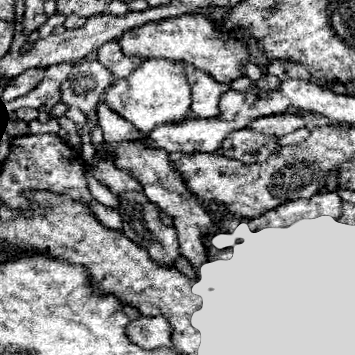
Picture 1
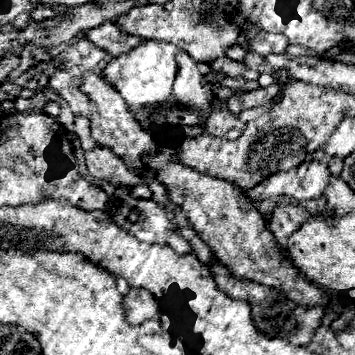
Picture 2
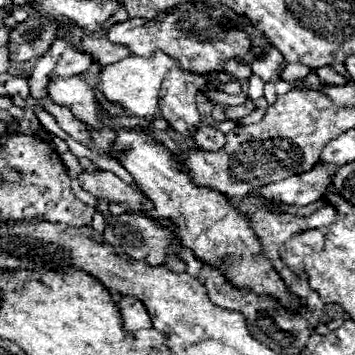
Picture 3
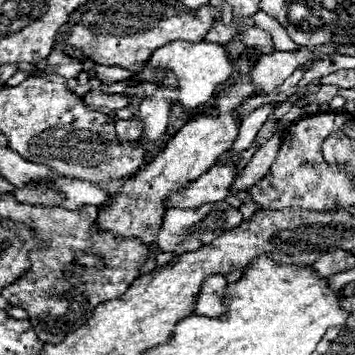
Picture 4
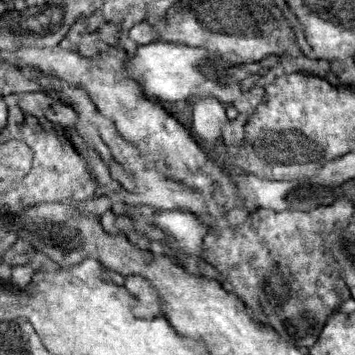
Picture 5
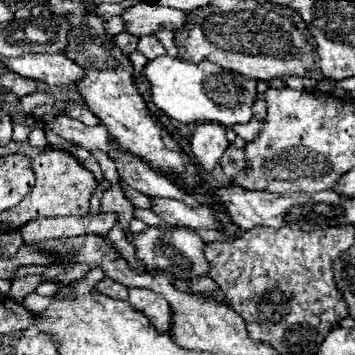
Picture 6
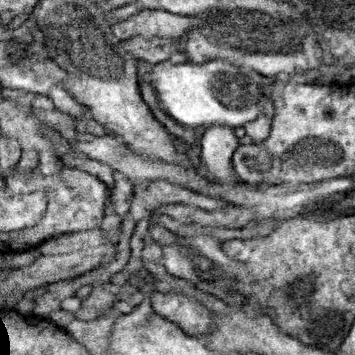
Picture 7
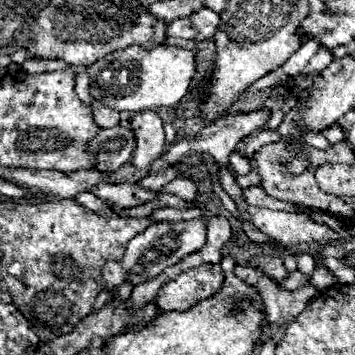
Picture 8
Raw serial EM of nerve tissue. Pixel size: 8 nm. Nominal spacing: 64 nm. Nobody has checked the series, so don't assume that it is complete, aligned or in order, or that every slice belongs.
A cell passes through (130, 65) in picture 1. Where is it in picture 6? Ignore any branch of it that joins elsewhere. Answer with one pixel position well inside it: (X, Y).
(150, 46)

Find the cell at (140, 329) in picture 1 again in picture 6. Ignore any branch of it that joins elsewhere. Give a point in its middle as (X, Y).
(154, 306)

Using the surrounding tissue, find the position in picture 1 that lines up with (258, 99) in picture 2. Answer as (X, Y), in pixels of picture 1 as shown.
(281, 128)

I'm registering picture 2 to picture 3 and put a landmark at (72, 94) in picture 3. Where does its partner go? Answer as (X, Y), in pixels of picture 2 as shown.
(87, 82)

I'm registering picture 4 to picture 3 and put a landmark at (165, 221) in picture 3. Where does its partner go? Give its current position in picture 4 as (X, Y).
(181, 207)

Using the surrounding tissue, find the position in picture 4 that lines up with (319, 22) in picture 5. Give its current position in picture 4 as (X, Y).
(28, 29)

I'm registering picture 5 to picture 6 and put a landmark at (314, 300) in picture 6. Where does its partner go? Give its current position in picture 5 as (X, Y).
(315, 281)

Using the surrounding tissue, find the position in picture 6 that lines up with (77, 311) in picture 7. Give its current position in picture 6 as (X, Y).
(53, 297)

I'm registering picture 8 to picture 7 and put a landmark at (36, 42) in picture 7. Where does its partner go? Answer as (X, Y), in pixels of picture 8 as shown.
(317, 0)

